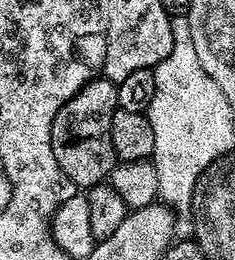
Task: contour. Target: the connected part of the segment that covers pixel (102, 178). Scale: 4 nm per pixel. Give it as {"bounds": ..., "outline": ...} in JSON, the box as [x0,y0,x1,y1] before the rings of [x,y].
{"bounds":[53,76,119,191],"outline":[[[98,76],[81,87],[81,91],[77,91],[77,95],[73,95],[73,99],[69,99],[61,111],[57,111],[57,119],[53,119],[53,156],[61,166],[61,171],[65,171],[65,175],[69,175],[69,179],[80,190],[86,191],[92,185],[104,184],[115,170],[117,158],[113,151],[111,124],[119,108],[118,90],[116,82]]]}

